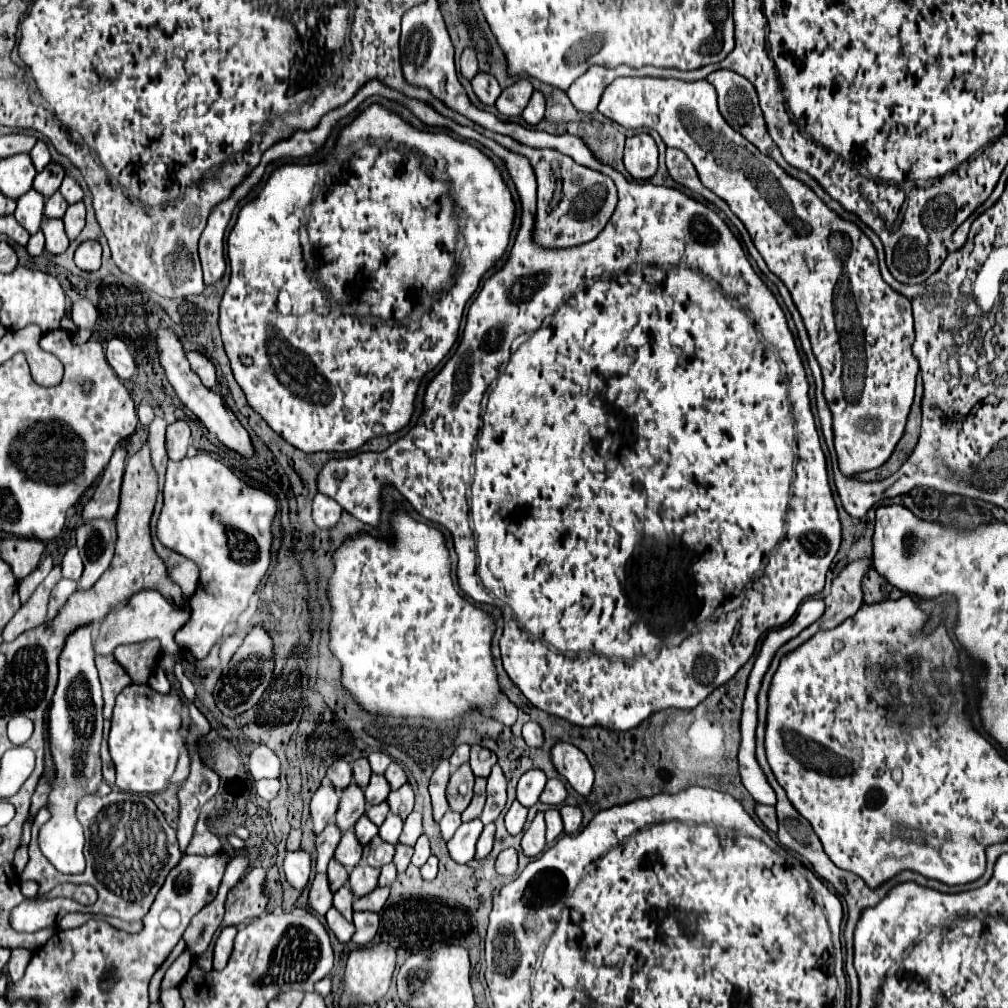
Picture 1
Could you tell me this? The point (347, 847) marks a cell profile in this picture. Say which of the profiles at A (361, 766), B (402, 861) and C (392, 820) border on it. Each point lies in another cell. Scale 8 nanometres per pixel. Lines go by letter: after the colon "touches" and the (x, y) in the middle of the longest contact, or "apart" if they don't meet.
A: apart
B: apart
C: apart

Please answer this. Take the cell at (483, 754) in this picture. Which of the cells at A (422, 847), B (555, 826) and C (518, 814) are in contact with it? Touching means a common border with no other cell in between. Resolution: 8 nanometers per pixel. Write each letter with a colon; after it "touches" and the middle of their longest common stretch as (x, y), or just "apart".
A: apart
B: apart
C: apart

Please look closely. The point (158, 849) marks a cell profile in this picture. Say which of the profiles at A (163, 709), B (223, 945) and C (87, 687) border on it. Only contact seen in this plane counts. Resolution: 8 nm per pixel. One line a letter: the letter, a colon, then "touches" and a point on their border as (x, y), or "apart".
A: touches (130, 792)
B: apart
C: touches (81, 798)

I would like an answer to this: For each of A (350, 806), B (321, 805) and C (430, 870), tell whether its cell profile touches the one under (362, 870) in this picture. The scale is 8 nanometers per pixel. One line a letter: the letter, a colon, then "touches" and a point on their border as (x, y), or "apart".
A: apart
B: apart
C: apart

